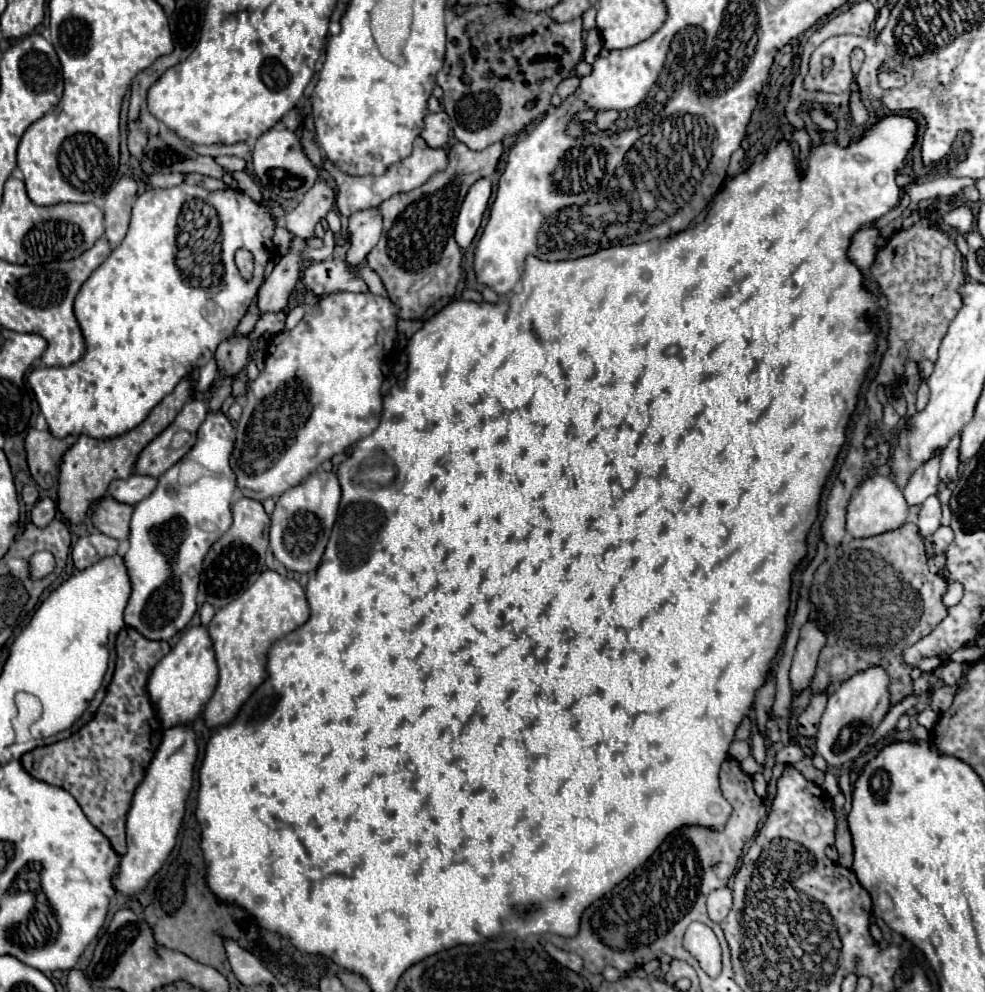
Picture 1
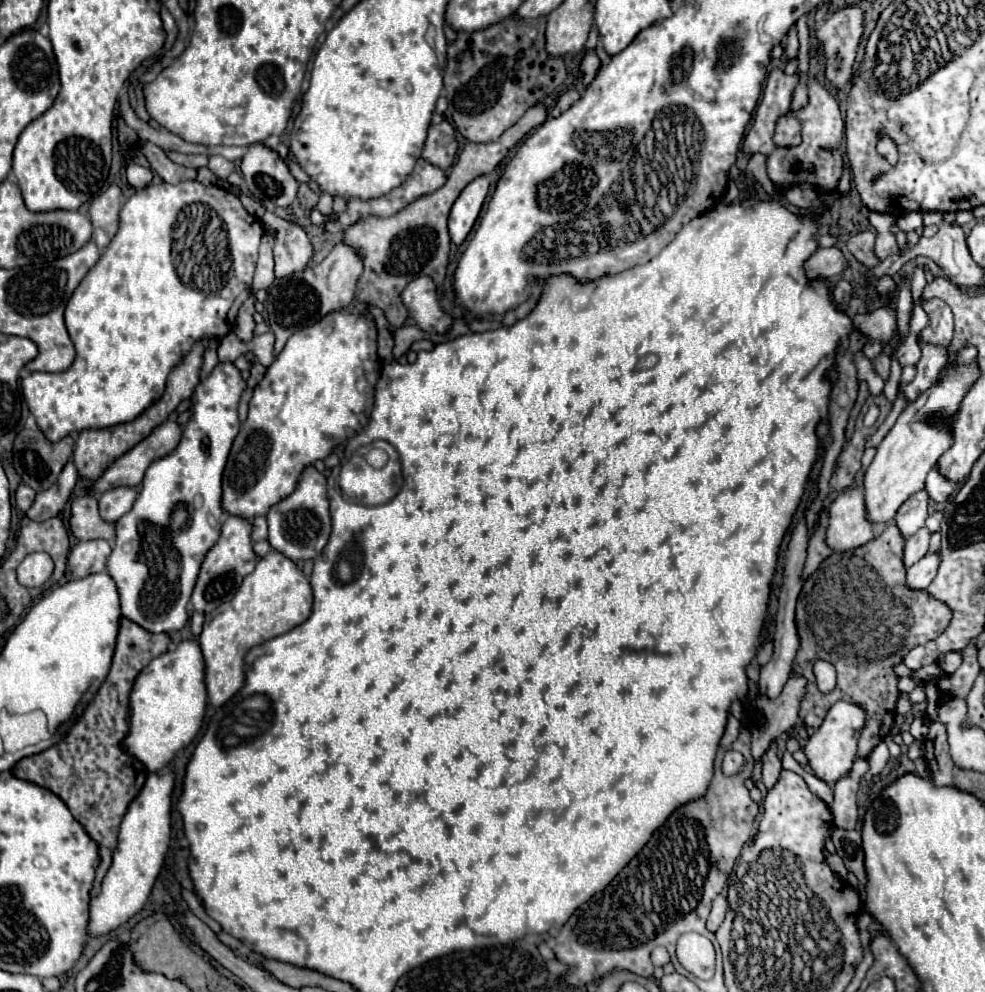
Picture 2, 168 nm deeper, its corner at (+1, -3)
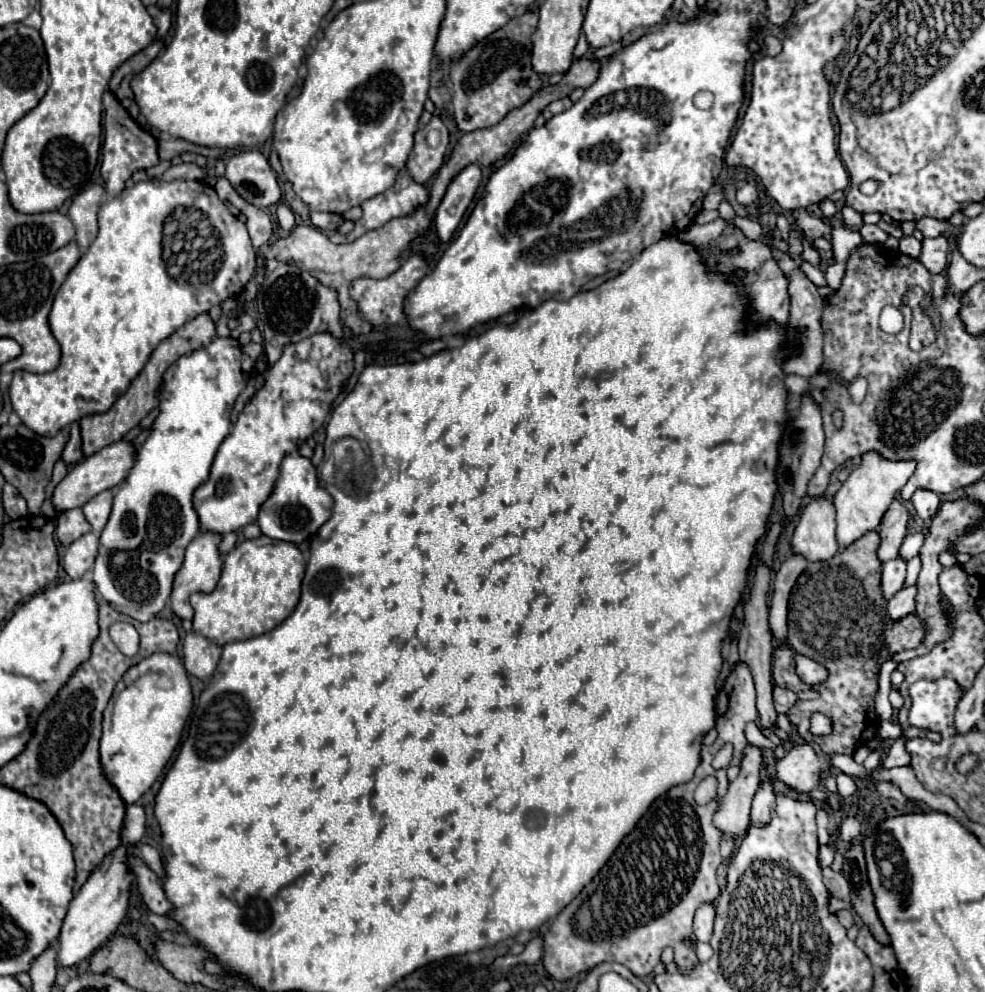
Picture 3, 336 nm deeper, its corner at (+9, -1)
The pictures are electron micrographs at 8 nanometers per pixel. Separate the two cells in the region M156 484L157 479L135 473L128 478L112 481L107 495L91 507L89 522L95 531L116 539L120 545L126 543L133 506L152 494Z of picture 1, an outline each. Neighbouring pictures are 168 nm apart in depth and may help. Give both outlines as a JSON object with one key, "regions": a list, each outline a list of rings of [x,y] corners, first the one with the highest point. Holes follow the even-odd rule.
{"regions":[[[[133,473],[128,478],[112,481],[107,491],[107,495],[114,498],[116,502],[134,506],[140,499],[147,498],[152,494],[153,487],[157,484],[157,479],[149,476],[139,476]]],[[[104,495],[91,507],[89,522],[95,531],[116,539],[122,545],[129,536],[132,511],[133,506],[116,502],[111,496]]]]}

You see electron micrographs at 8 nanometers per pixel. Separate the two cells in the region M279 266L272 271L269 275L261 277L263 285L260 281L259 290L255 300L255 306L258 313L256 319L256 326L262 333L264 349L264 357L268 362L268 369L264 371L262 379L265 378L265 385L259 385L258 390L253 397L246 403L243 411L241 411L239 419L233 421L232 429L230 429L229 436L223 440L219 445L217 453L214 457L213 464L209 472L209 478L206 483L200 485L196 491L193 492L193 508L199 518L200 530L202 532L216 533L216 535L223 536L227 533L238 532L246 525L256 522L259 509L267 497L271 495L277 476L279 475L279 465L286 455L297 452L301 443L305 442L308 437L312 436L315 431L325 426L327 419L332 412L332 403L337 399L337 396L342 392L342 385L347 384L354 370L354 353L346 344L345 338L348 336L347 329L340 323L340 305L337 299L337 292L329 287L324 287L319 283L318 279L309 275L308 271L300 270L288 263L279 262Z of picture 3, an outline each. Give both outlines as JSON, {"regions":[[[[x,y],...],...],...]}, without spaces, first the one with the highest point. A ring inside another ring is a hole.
{"regions":[[[[279,262],[279,266],[269,275],[261,277],[255,300],[258,313],[256,326],[262,333],[264,357],[268,365],[279,361],[286,345],[292,345],[311,335],[326,332],[337,340],[348,336],[347,329],[340,323],[340,305],[337,292],[324,287],[318,279],[288,263]]],[[[326,332],[286,345],[279,361],[264,371],[262,379],[265,378],[265,385],[259,385],[238,415],[239,419],[233,421],[229,436],[219,445],[206,483],[193,492],[193,508],[202,532],[216,533],[219,536],[240,533],[246,525],[256,522],[260,507],[273,491],[281,460],[286,455],[297,452],[301,443],[325,426],[332,412],[333,401],[342,392],[342,385],[347,384],[348,378],[352,376],[353,360],[354,353],[346,340],[337,340]]]]}

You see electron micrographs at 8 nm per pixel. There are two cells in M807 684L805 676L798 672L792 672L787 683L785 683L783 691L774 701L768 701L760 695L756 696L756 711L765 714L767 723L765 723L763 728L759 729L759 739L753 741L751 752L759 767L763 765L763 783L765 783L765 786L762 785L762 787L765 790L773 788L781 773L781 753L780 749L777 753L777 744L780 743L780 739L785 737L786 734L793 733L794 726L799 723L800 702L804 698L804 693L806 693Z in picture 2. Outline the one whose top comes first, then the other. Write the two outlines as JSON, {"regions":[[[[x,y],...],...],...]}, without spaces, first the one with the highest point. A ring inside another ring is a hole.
{"regions":[[[[792,672],[783,691],[774,701],[756,696],[756,711],[765,714],[767,723],[759,729],[759,739],[753,741],[751,752],[758,762],[767,750],[767,746],[776,738],[781,739],[799,723],[800,702],[806,693],[807,679],[798,672]]],[[[778,738],[771,741],[767,746],[767,750],[762,755],[762,759],[758,761],[759,767],[763,765],[763,783],[765,783],[765,786],[762,785],[762,787],[765,790],[773,788],[773,785],[775,785],[782,770],[780,749],[777,753],[778,743],[780,743],[780,739]]]]}

